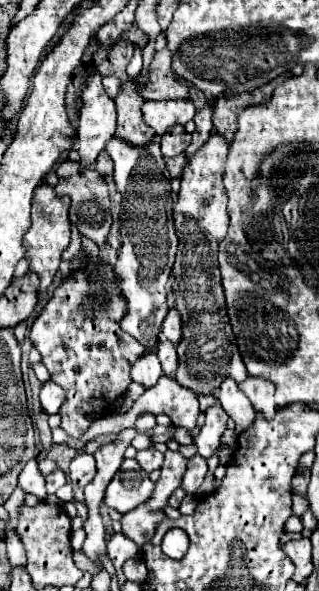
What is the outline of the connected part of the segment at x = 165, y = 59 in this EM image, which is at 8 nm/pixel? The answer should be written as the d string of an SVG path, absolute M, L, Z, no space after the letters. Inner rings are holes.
M166 47L162 51L156 51L150 63L150 83L142 89L142 95L146 99L190 99L190 85L180 77L174 77L170 69L170 59L172 53Z

